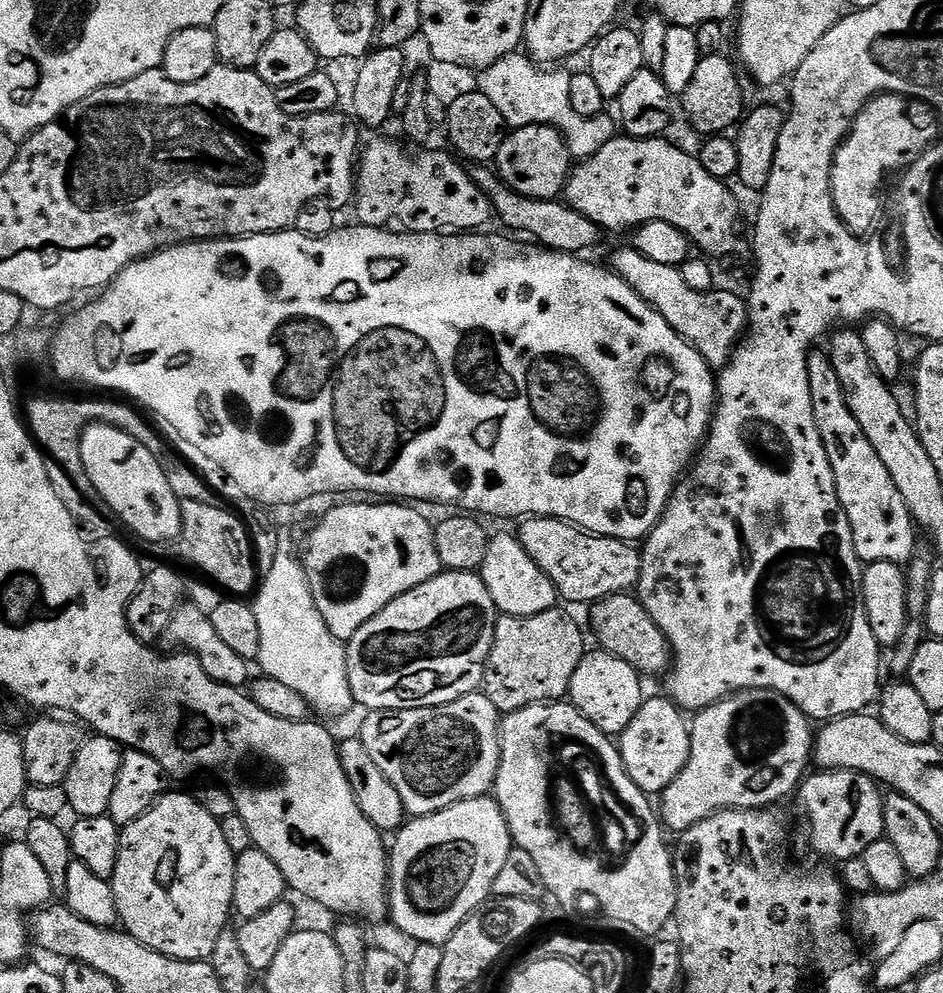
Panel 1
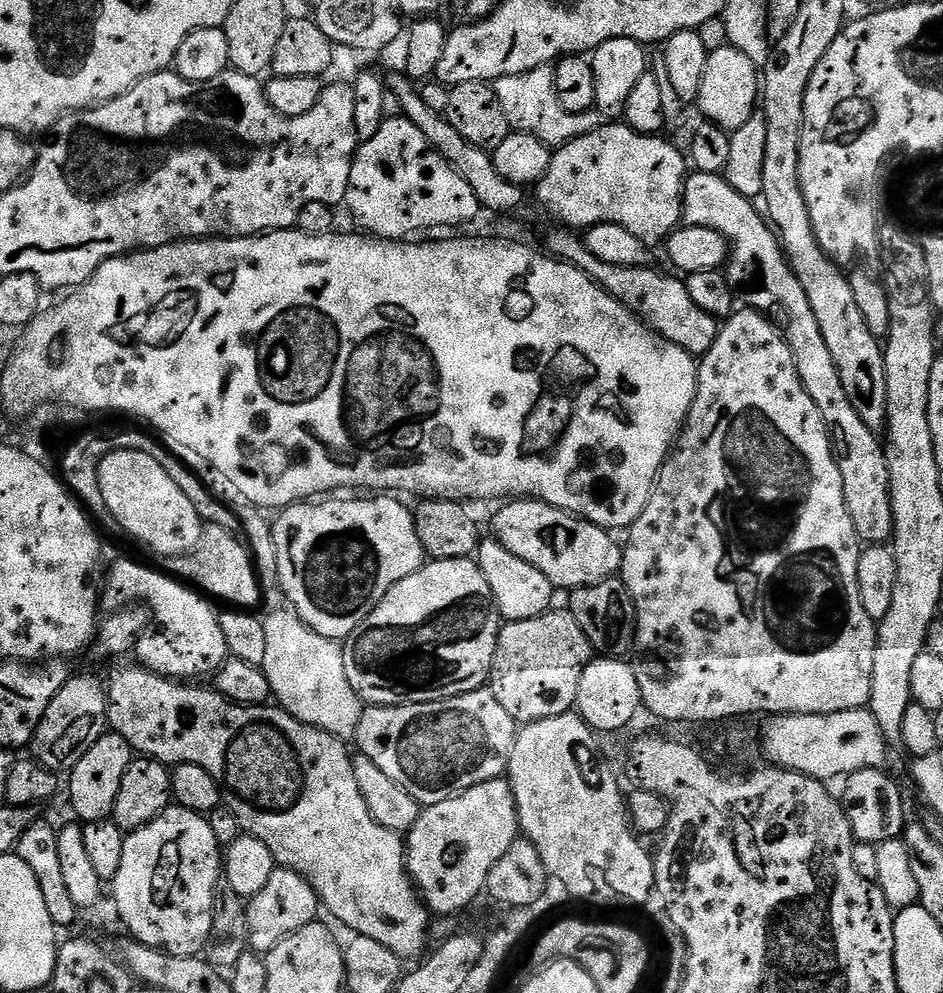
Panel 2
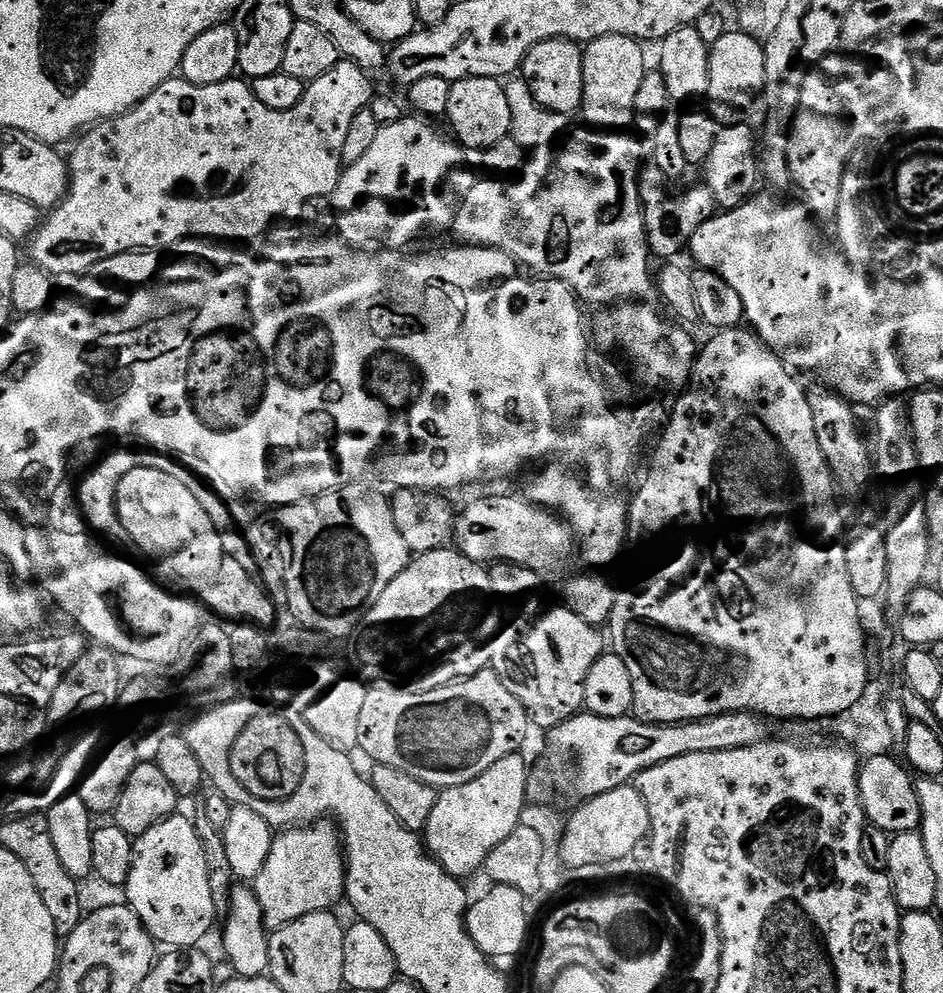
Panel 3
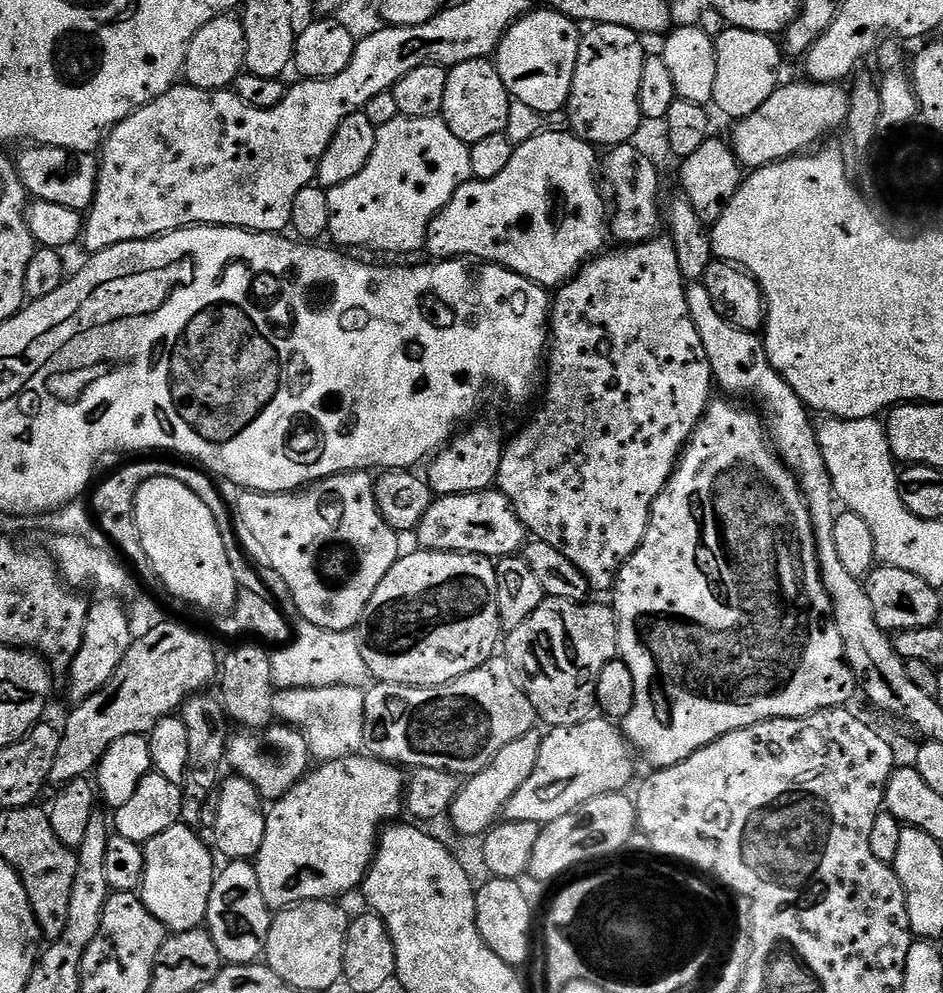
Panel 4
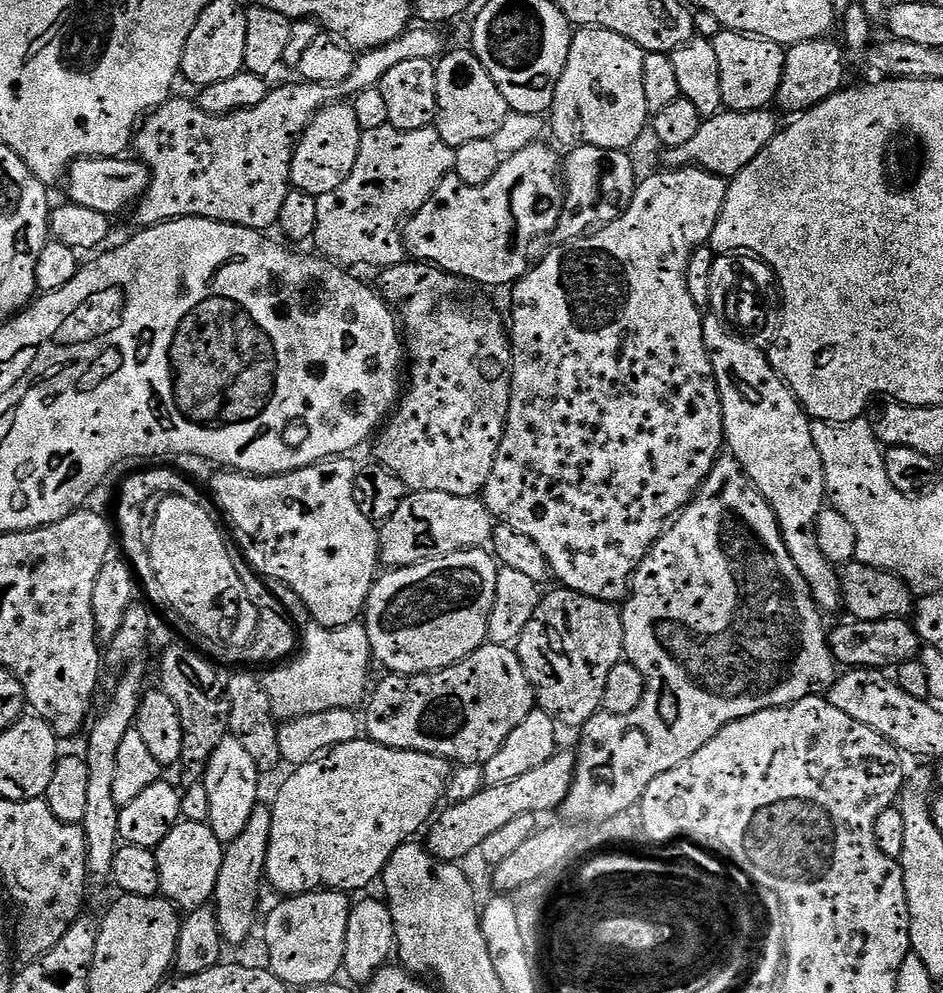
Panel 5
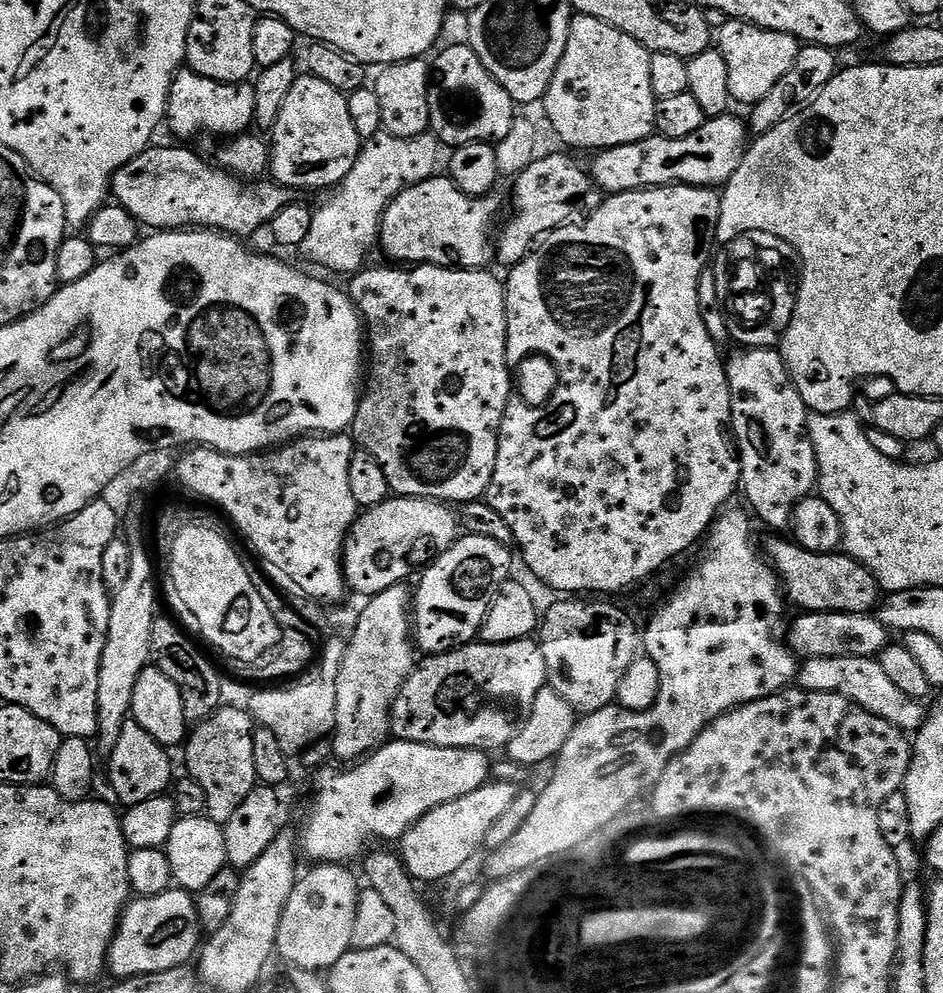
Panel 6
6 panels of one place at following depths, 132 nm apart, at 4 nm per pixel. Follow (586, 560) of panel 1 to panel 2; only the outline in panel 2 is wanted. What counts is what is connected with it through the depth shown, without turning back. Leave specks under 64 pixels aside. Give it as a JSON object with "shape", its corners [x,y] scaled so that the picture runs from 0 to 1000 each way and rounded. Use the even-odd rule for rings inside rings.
{"shape":[[[547,502],[530,511],[534,510],[527,514],[522,524],[521,539],[537,550],[541,558],[549,558],[554,566],[562,566],[562,570],[575,574],[575,578],[583,582],[586,593],[626,591],[656,577],[662,558],[646,533],[576,508],[574,504]]]}

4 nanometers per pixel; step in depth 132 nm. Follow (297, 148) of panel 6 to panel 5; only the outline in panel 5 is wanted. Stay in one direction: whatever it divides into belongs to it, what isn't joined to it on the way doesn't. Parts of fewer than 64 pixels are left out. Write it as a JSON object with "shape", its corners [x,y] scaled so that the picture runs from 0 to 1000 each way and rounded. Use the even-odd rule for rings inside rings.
{"shape":[[[356,104],[345,105],[335,114],[335,118],[327,125],[327,130],[318,137],[310,160],[310,189],[334,198],[350,195],[350,191],[358,191],[358,187],[363,187],[363,183],[371,179],[375,163],[380,163],[384,132],[376,118],[376,111],[372,104]]]}

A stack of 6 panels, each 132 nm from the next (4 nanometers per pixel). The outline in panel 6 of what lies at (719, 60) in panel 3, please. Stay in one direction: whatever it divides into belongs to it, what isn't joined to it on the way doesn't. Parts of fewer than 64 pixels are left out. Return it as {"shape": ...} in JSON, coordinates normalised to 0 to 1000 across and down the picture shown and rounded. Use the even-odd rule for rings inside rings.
{"shape":[[[775,18],[770,26],[758,33],[757,40],[766,58],[770,58],[770,70],[774,70],[774,95],[777,102],[790,107],[802,105],[812,99],[812,95],[817,95],[820,87],[836,74],[838,66],[842,66],[842,58],[846,58],[850,47],[849,41],[843,36]]]}

